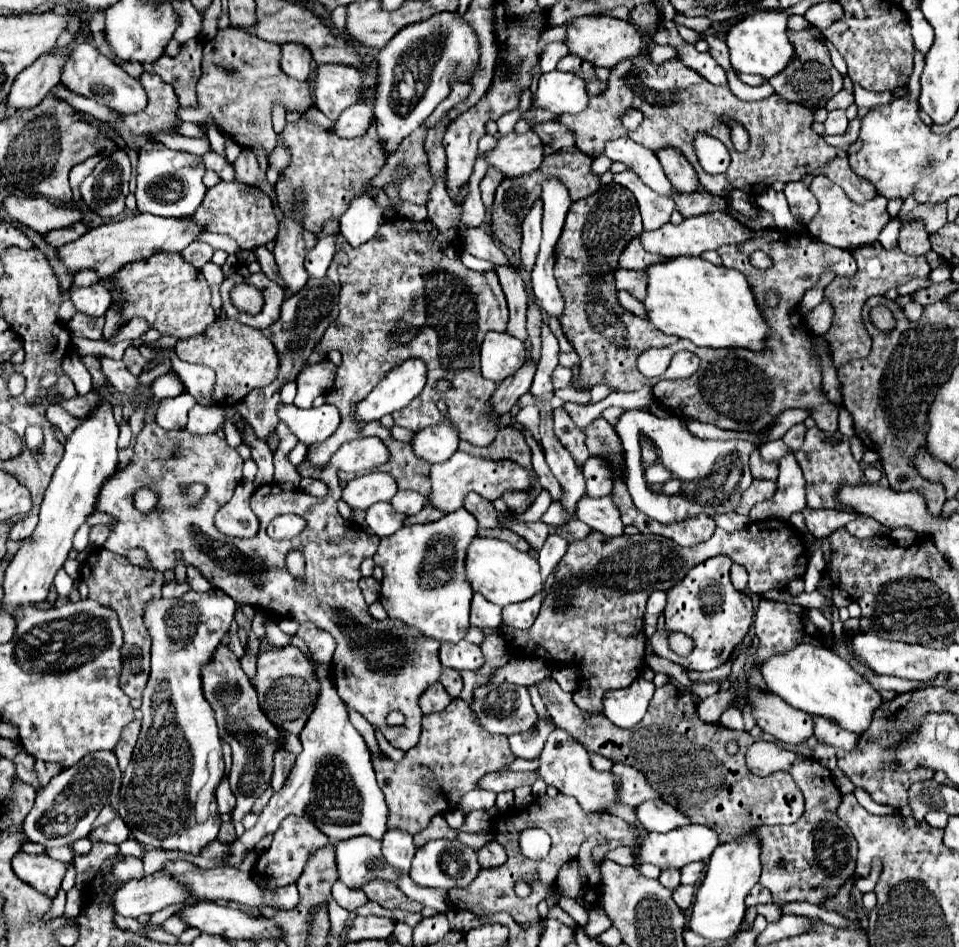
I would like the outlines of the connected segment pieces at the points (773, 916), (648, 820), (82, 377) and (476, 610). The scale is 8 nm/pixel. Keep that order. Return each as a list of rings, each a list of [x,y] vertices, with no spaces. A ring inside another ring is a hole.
[[[763,904],[763,906],[757,906],[757,912],[761,916],[767,918],[767,922],[777,922],[781,918],[781,908],[777,908],[775,904]]]
[[[665,800],[643,802],[641,806],[637,806],[637,816],[639,816],[641,824],[653,832],[669,832],[669,830],[691,824],[689,818],[685,818],[685,814],[681,814],[681,810],[673,808]]]
[[[69,354],[65,360],[63,360],[63,370],[69,374],[69,378],[73,380],[75,384],[75,390],[79,396],[87,394],[93,390],[93,384],[91,384],[91,374],[87,372],[87,368],[83,366],[83,362],[79,360],[77,354]]]
[[[473,594],[471,624],[479,628],[497,628],[501,624],[501,608],[493,606],[481,594]]]

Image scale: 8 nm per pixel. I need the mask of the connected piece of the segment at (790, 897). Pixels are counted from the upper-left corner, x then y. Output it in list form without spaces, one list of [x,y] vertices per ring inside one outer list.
[[[755,742],[747,750],[747,768],[755,776],[765,776],[765,772],[787,770],[799,790],[805,796],[805,812],[791,826],[761,826],[757,830],[761,838],[761,864],[763,872],[759,884],[773,894],[775,904],[789,902],[809,902],[823,904],[827,898],[833,898],[839,888],[855,874],[857,860],[857,842],[837,816],[837,806],[841,802],[841,792],[837,790],[831,770],[821,766],[817,760],[795,758],[793,752],[781,750],[773,742]]]

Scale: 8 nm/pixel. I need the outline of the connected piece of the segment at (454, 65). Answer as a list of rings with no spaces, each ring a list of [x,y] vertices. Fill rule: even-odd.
[[[453,12],[435,14],[425,22],[405,26],[379,52],[379,86],[375,94],[377,136],[385,146],[385,154],[393,154],[399,142],[409,136],[435,106],[447,98],[449,82],[467,82],[479,60],[479,44],[475,32],[465,20],[457,20]]]

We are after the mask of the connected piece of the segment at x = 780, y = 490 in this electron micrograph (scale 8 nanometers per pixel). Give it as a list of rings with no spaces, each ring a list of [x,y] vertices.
[[[789,452],[779,460],[779,478],[775,496],[771,500],[753,506],[749,518],[751,520],[777,518],[787,522],[791,514],[803,512],[803,508],[805,508],[805,478],[795,456]]]

